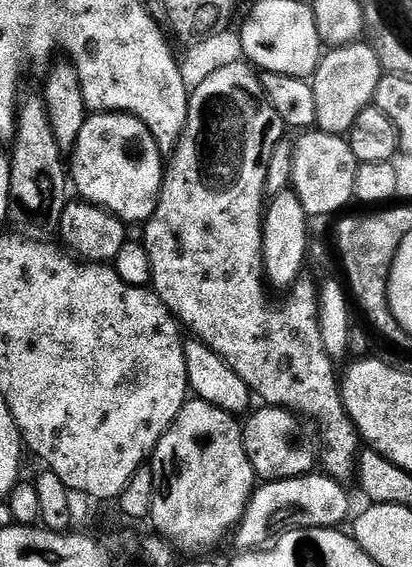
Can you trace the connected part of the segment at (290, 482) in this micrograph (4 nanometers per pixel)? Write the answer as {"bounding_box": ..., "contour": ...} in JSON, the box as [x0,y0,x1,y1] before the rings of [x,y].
{"bounding_box":[234,474,352,550],"contour":[[[327,474],[316,475],[261,483],[253,491],[248,509],[234,529],[234,537],[236,536],[236,544],[240,550],[263,549],[277,534],[293,528],[339,529],[340,523],[347,518],[348,511],[352,508],[352,500],[344,489],[347,487]]]}

